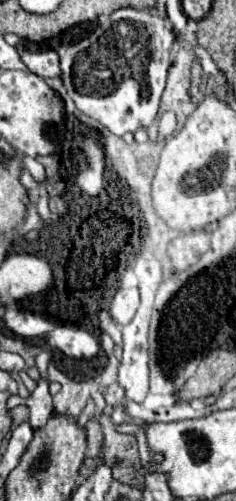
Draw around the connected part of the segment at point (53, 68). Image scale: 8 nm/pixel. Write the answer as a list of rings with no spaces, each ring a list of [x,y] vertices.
[[[48,49],[48,51],[38,51],[38,53],[30,53],[30,51],[22,51],[20,53],[22,63],[28,67],[28,71],[40,75],[40,77],[58,77],[60,75],[60,61],[56,51]]]

